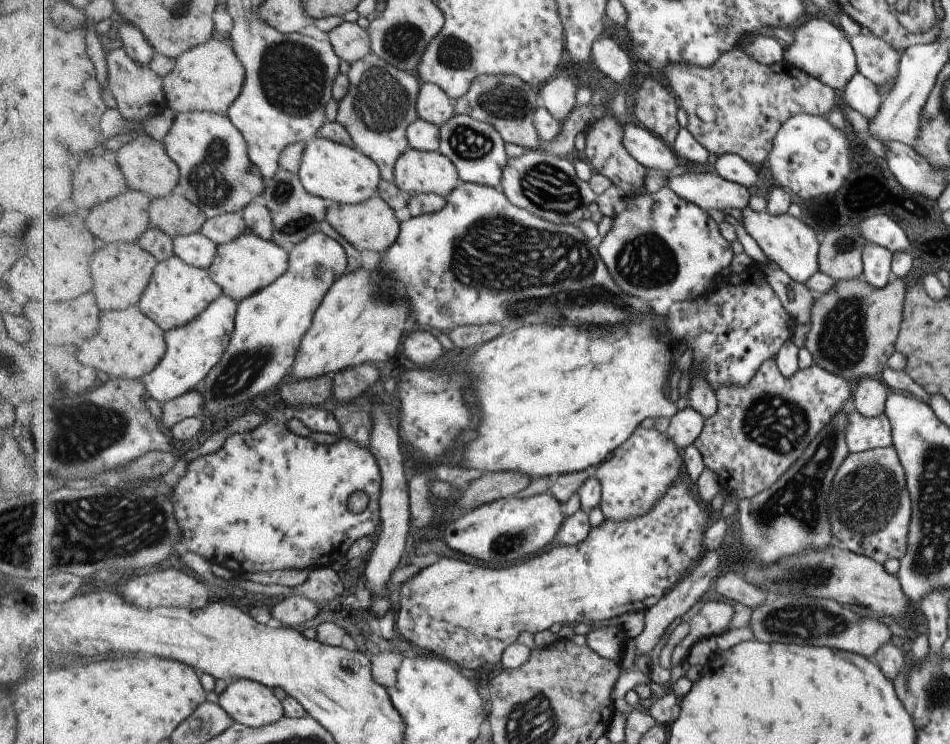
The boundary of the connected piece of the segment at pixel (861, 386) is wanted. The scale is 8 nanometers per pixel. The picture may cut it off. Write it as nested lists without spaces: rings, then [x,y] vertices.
[[[860,378],[854,393],[854,406],[866,418],[880,416],[885,412],[888,398],[886,386],[875,378]]]

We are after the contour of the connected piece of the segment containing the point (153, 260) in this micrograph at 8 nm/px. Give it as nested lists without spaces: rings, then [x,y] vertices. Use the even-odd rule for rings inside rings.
[[[112,243],[99,250],[93,260],[93,276],[96,280],[94,291],[102,310],[128,310],[130,306],[140,304],[153,280],[159,260],[136,243]],[[114,298],[114,300],[112,300]]]

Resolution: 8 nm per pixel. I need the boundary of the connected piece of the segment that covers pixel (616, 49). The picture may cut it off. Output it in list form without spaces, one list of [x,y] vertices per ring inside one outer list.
[[[612,38],[596,40],[592,60],[604,75],[617,82],[624,80],[631,70],[628,50],[622,49]]]

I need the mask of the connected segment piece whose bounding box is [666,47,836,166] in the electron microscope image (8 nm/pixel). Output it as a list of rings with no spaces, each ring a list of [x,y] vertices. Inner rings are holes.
[[[741,47],[724,54],[710,68],[672,64],[666,76],[690,114],[689,129],[711,154],[740,154],[756,166],[768,162],[778,133],[791,118],[799,114],[827,117],[836,109],[836,92],[821,79],[788,61],[762,64]]]

